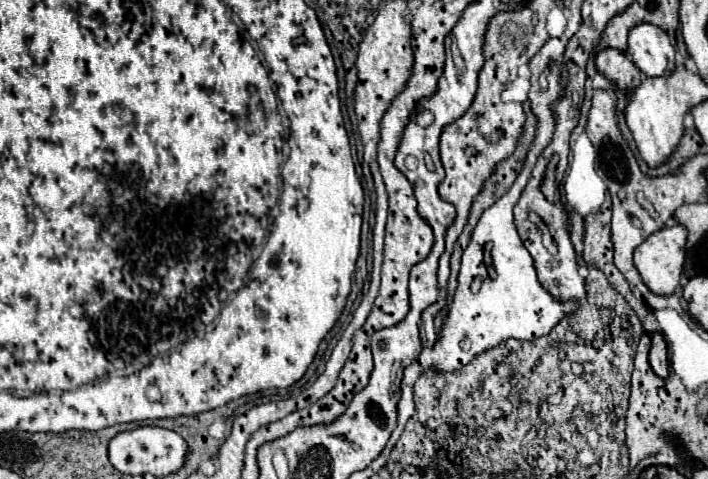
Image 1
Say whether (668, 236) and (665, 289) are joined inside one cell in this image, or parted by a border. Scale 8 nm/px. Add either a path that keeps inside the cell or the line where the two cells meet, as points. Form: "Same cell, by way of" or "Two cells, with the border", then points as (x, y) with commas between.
Same cell, by way of (670, 257), (659, 268)

